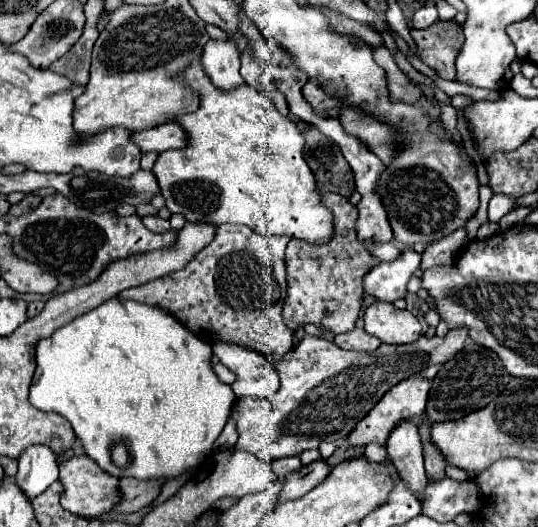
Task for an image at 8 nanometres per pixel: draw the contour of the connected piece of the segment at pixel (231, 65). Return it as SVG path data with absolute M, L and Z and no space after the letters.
M209 39L201 63L211 81L221 89L233 89L243 83L239 75L239 51L231 39Z

